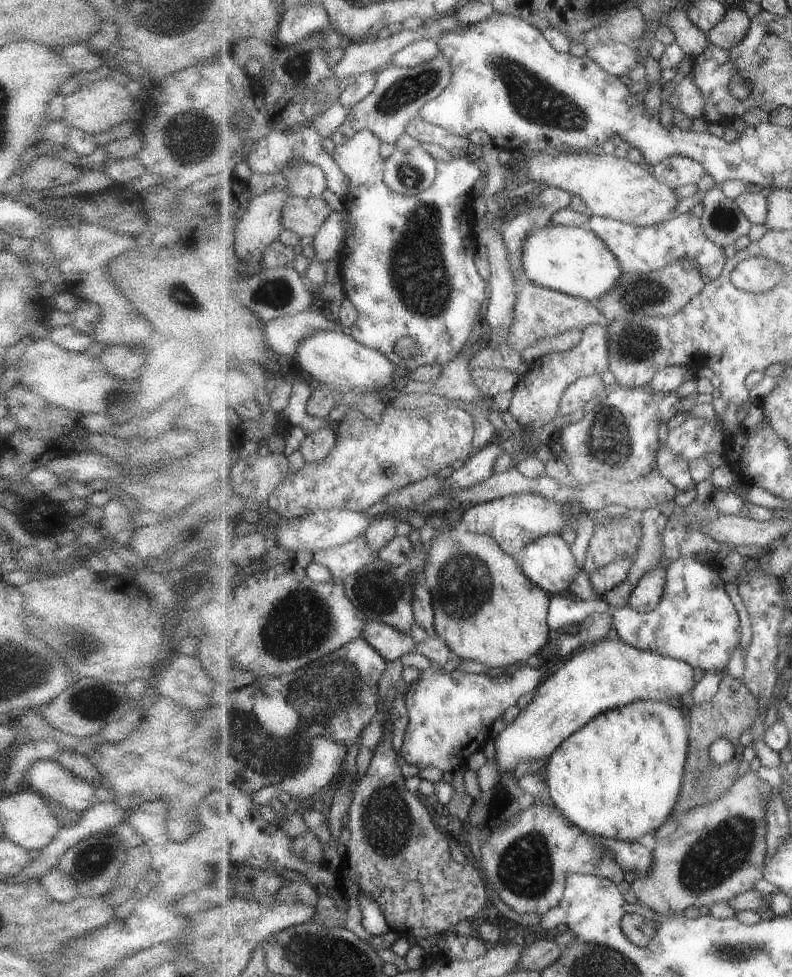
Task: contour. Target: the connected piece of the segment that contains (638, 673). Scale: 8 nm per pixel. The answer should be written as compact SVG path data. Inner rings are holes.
M619 638L591 643L571 657L565 658L553 671L550 671L536 688L531 704L521 710L516 719L495 738L497 770L501 776L506 772L513 774L513 770L520 762L548 759L573 733L591 723L603 712L636 703L637 700L668 701L677 696L685 696L695 686L700 675L700 671L688 662L634 647Z

